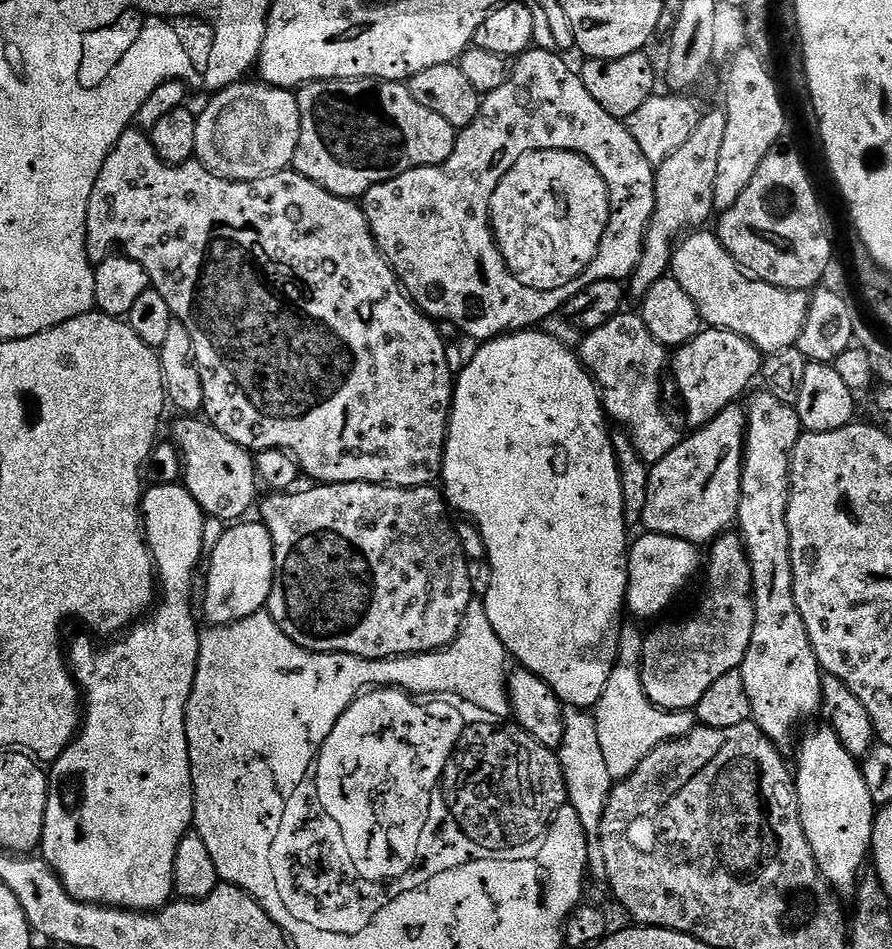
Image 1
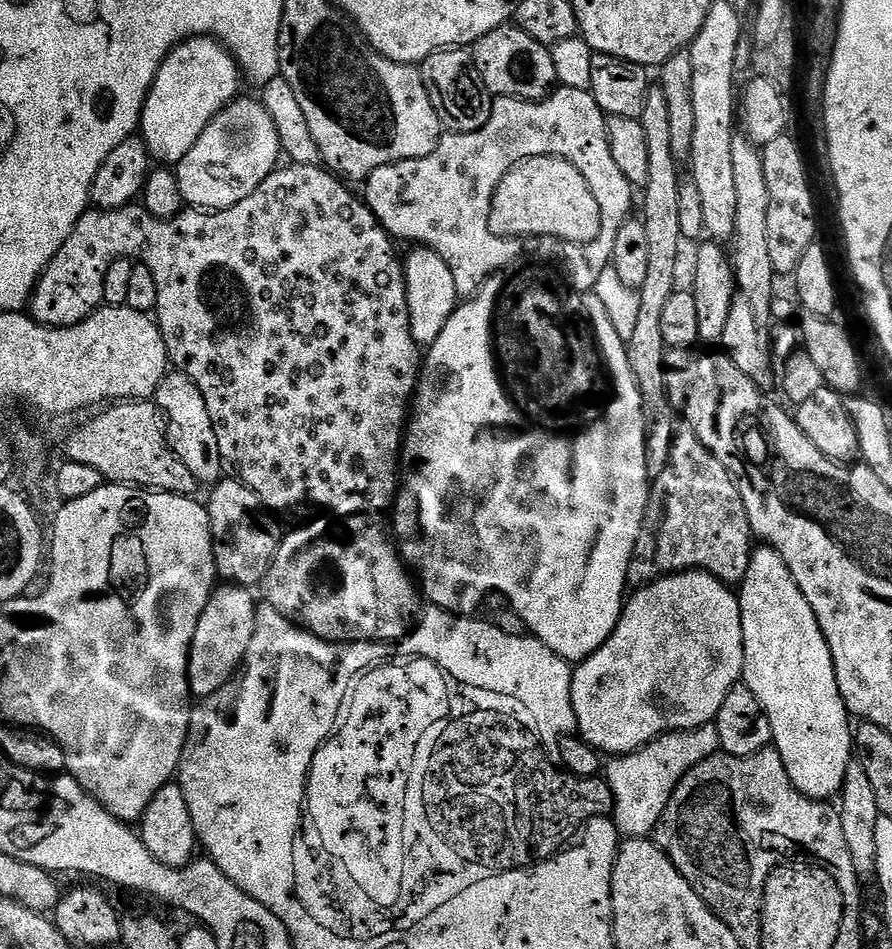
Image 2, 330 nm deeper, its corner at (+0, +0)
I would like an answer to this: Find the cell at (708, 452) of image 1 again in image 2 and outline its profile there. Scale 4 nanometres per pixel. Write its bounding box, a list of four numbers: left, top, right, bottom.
[628,426,754,586]

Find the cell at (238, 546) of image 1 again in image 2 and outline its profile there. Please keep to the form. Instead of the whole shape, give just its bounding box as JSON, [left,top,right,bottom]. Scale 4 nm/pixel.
[188,583,257,698]

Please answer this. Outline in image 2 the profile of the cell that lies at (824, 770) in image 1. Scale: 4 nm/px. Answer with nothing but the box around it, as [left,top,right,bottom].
[738,546,854,801]

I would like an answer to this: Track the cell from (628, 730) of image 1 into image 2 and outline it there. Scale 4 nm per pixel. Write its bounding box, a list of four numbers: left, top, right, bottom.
[606,723,719,838]

